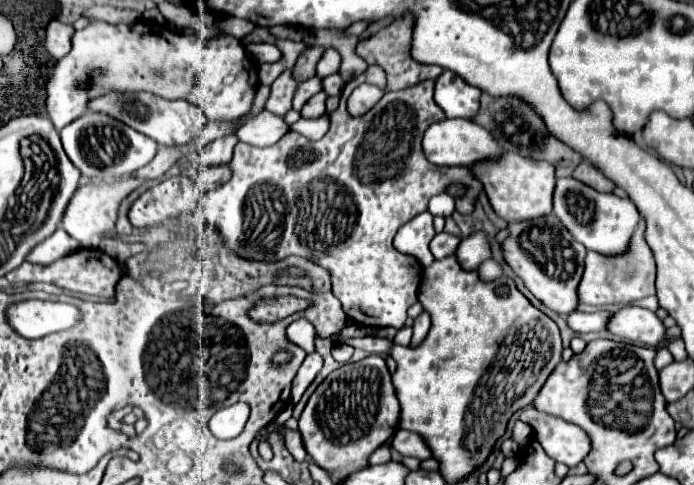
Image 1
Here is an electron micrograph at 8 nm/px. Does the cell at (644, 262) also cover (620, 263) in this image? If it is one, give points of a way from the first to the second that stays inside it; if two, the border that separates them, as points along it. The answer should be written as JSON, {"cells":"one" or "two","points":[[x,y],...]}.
{"cells":"one","points":[[633,264]]}

